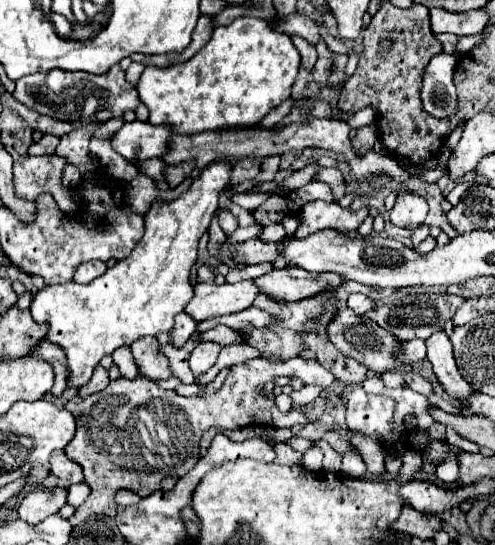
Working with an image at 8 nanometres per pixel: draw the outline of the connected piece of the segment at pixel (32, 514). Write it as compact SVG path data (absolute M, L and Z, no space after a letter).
M36 488L20 504L18 516L28 524L38 524L44 518L56 514L66 502L64 488Z

